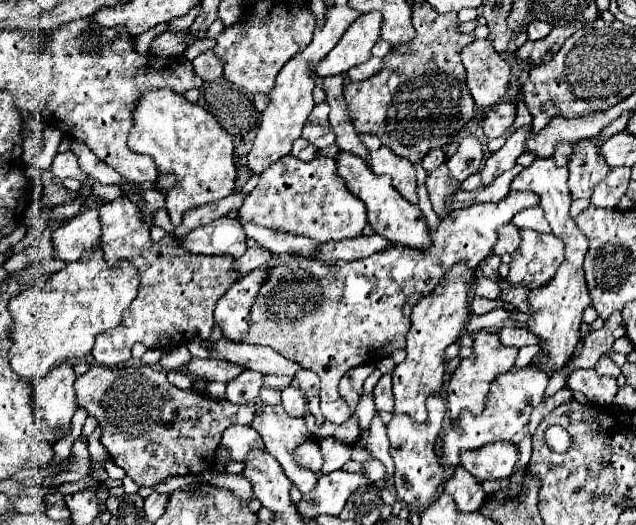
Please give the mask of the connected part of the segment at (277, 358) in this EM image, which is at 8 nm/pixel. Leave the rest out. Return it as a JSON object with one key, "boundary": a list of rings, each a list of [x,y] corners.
{"boundary":[[[220,338],[214,346],[204,342],[204,346],[214,350],[216,354],[220,354],[220,358],[224,358],[228,362],[234,362],[234,364],[248,368],[248,370],[256,370],[260,374],[294,378],[302,370],[302,366],[298,362],[286,360],[284,356],[280,356],[278,352],[274,352],[268,346],[250,346],[244,342],[234,344],[226,338]]]}

